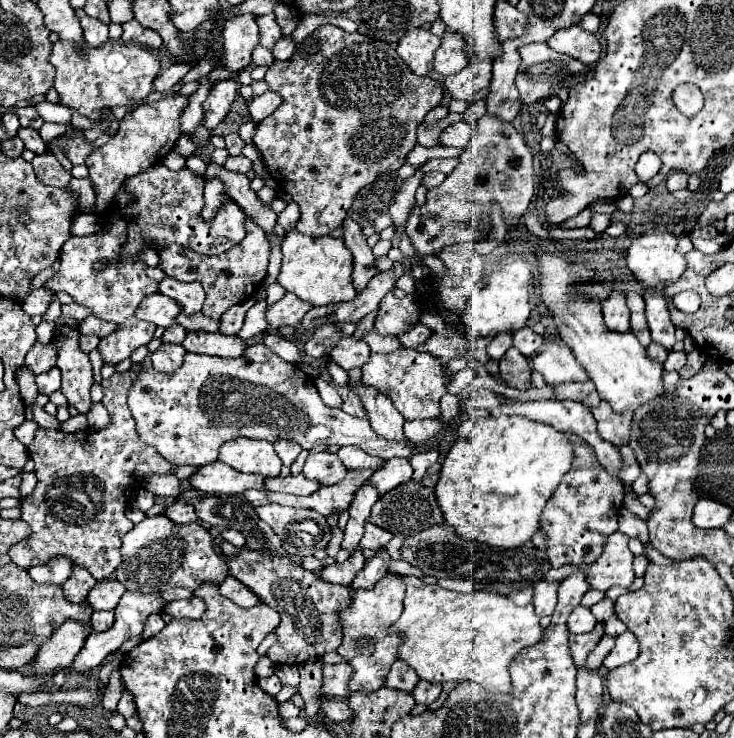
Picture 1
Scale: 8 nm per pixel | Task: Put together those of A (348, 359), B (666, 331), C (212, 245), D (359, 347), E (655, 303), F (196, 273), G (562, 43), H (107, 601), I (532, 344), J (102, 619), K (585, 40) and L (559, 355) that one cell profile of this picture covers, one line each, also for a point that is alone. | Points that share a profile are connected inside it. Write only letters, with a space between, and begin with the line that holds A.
A D
B E
C
F
G K
H
I
J
L

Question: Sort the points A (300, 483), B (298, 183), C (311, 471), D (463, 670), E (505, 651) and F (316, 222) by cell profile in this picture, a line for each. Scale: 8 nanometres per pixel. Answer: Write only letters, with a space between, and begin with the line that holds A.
A
B F
C
D E

